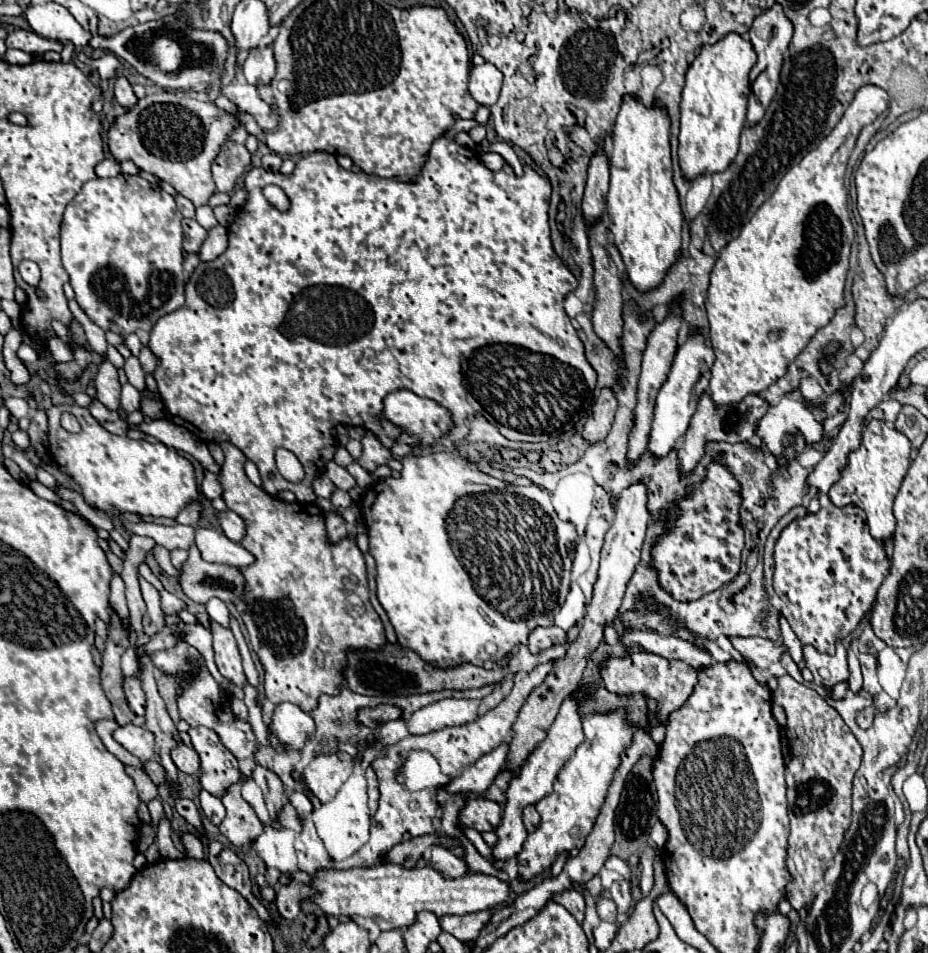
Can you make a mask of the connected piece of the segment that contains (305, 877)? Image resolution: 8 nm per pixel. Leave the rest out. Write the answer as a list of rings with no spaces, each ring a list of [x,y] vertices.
[[[291,872],[291,878],[293,882],[289,886],[275,886],[275,910],[279,912],[281,918],[285,920],[293,920],[297,918],[299,914],[299,904],[309,896],[313,894],[313,890],[309,888],[307,882],[311,882],[311,876],[307,872]]]

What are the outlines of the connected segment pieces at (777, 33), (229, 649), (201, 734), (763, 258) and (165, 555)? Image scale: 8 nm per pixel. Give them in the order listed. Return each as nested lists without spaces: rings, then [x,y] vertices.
[[[775,4],[773,8],[769,8],[761,16],[757,16],[753,26],[749,28],[749,40],[753,44],[753,50],[757,52],[757,64],[753,66],[751,76],[749,76],[751,78],[751,94],[749,94],[749,106],[747,106],[747,124],[749,126],[755,126],[763,118],[767,106],[771,104],[771,100],[775,96],[775,90],[779,84],[779,72],[783,66],[783,56],[791,42],[791,36],[793,36],[793,26],[787,20],[787,16],[783,14],[779,4]]]
[[[209,620],[209,630],[213,634],[213,648],[215,648],[215,664],[227,680],[243,686],[245,674],[241,668],[241,654],[235,642],[235,636],[229,628],[223,628],[215,620]]]
[[[205,726],[189,728],[193,750],[201,758],[199,784],[209,794],[221,798],[229,786],[241,780],[237,758],[219,742],[217,734]]]
[[[863,86],[835,130],[799,164],[785,172],[773,196],[763,202],[755,216],[743,226],[741,234],[721,250],[711,272],[711,284],[705,302],[709,318],[709,342],[717,356],[709,386],[709,396],[715,406],[737,404],[745,396],[759,394],[775,384],[781,376],[785,376],[787,366],[799,356],[811,336],[821,326],[825,326],[839,308],[845,306],[843,290],[849,272],[849,252],[855,238],[843,184],[845,166],[861,128],[883,114],[887,106],[889,96],[883,88]]]
[[[155,546],[155,560],[159,562],[159,566],[169,574],[169,576],[177,576],[177,570],[173,568],[171,560],[169,560],[169,550],[163,546]]]

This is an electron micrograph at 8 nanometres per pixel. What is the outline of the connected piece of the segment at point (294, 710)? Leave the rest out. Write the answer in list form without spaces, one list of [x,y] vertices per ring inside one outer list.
[[[277,704],[271,716],[269,732],[279,742],[301,750],[305,742],[315,734],[315,722],[309,712],[295,704]]]

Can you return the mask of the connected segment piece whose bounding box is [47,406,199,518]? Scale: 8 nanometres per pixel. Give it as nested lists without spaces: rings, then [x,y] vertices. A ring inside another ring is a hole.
[[[53,406],[47,410],[49,418],[49,454],[55,458],[55,464],[63,474],[69,474],[83,490],[83,496],[91,506],[101,508],[103,512],[111,512],[113,516],[119,516],[121,512],[133,512],[133,514],[159,514],[165,518],[177,518],[179,510],[195,500],[199,496],[197,478],[193,464],[177,454],[175,450],[167,448],[161,442],[147,442],[147,440],[133,440],[129,436],[115,436],[107,432],[87,408],[81,406]],[[71,412],[79,422],[85,422],[79,434],[71,434],[61,426],[61,414]]]

